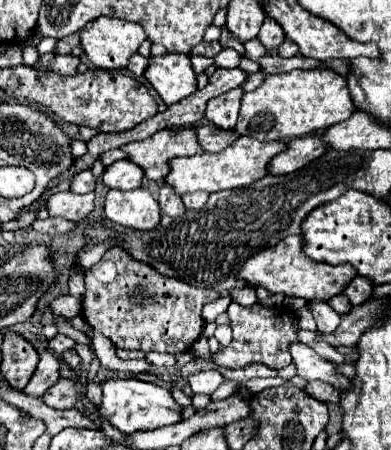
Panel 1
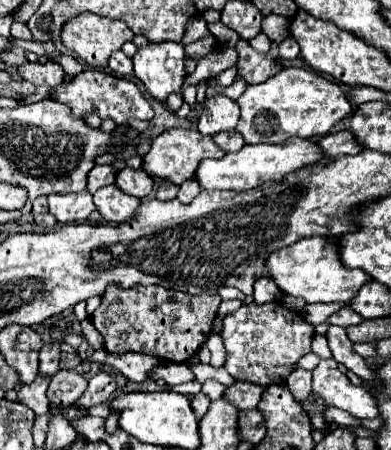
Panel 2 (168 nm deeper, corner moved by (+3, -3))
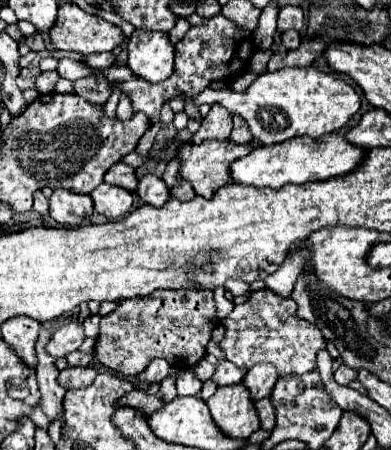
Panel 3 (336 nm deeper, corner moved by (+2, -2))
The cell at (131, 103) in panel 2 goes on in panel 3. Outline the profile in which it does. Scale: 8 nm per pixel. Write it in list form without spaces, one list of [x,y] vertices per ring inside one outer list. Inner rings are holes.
[[[217,14],[215,18],[207,18],[201,26],[193,26],[183,36],[183,40],[177,42],[174,47],[175,60],[173,74],[165,82],[159,82],[159,84],[151,84],[151,82],[145,82],[145,80],[129,80],[129,82],[121,82],[121,84],[109,82],[111,88],[119,86],[121,94],[129,96],[133,112],[143,112],[153,124],[159,122],[161,106],[167,100],[175,98],[177,94],[185,96],[185,112],[187,112],[187,116],[195,118],[195,120],[201,120],[201,114],[191,104],[191,98],[195,94],[199,94],[201,90],[205,90],[209,86],[209,82],[223,80],[223,78],[227,80],[227,78],[233,78],[235,74],[239,74],[239,72],[243,72],[247,68],[247,64],[249,64],[251,54],[255,52],[255,42],[253,42],[251,32],[247,34],[245,30],[237,28],[231,20],[227,20],[221,14]]]

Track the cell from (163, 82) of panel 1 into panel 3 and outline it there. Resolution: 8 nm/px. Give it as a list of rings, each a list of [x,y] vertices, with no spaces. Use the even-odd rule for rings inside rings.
[[[135,30],[127,42],[127,66],[143,80],[157,84],[173,74],[175,50],[165,32]]]

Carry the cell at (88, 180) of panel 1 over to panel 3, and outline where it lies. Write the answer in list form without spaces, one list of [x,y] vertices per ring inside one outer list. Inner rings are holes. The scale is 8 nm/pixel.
[[[117,162],[115,166],[111,166],[103,178],[107,184],[115,184],[121,186],[125,190],[135,190],[137,186],[137,178],[135,178],[135,170],[131,166],[125,166],[123,162]]]

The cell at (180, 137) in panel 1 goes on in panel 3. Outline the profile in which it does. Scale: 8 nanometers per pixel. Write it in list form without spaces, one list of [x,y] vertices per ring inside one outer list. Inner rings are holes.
[[[205,140],[201,144],[193,144],[193,142],[183,142],[175,148],[173,158],[179,160],[179,174],[183,180],[191,182],[191,186],[195,188],[197,194],[211,198],[213,192],[225,184],[231,184],[231,176],[229,176],[229,164],[235,158],[241,158],[245,154],[249,154],[249,150],[253,150],[255,146],[259,146],[259,140],[253,140],[253,144],[233,144],[231,140]]]

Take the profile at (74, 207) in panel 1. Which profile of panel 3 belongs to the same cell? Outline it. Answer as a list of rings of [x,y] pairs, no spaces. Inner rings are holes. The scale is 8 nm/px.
[[[53,190],[51,196],[51,218],[55,218],[61,226],[79,226],[93,214],[93,200],[89,196],[81,196],[69,190]]]

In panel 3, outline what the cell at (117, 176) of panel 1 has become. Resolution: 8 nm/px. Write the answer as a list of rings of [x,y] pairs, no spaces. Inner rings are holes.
[[[145,174],[137,180],[137,188],[135,194],[145,200],[151,206],[163,206],[167,202],[167,198],[171,196],[165,182],[161,178],[157,178],[155,174]]]

